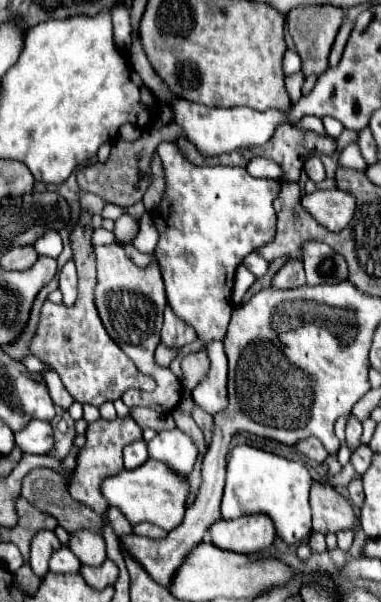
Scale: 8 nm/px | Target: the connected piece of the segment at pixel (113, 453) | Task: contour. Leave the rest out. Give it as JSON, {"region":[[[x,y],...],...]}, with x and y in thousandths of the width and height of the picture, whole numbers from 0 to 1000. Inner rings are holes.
{"region":[[[307,694],[297,701],[281,698],[255,698],[234,704],[228,711],[228,738],[202,757],[202,774],[192,781],[192,797],[186,797],[186,824],[202,834],[218,834],[223,841],[244,844],[260,857],[281,857],[281,831],[265,824],[260,807],[270,804],[270,794],[286,794],[291,787],[307,787],[307,774],[323,774],[323,757],[318,748],[375,728],[375,714],[360,708],[349,694]]]}

